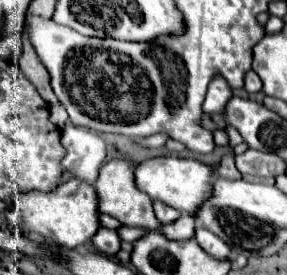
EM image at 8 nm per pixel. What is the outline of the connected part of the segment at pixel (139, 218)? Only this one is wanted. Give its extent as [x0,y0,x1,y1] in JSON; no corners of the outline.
[95,160,159,228]

